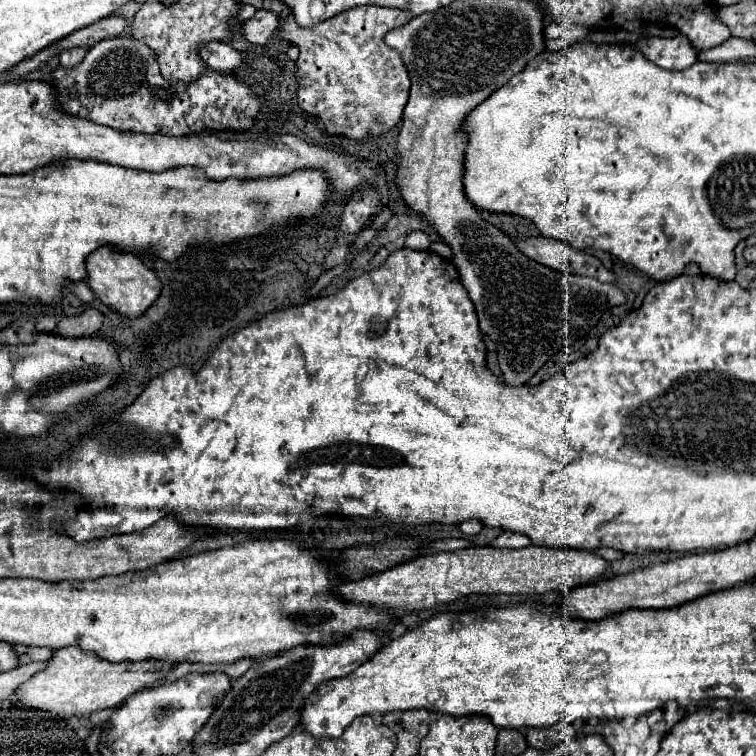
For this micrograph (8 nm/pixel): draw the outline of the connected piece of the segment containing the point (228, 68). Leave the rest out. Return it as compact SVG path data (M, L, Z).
M209 42L199 48L201 58L207 62L209 68L215 72L229 72L233 74L237 68L243 66L243 56L237 54L235 48L231 48L225 42Z

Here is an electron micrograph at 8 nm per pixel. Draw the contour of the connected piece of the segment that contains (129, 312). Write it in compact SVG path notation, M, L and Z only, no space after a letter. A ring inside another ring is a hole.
M103 246L87 258L87 272L87 284L97 294L97 298L125 318L141 316L161 294L159 278L143 264L139 256L117 252L111 246Z

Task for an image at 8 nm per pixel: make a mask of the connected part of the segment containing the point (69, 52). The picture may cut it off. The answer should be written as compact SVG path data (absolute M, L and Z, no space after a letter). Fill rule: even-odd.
M75 46L75 48L67 48L67 50L63 50L61 52L61 66L63 68L73 68L73 66L77 66L81 60L83 60L83 56L85 56L85 52L87 52L87 48L79 48L79 46Z

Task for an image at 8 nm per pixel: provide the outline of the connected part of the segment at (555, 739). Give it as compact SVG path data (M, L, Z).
M555 724L549 728L527 728L525 738L531 748L545 752L565 740L575 738L575 728L571 724Z

